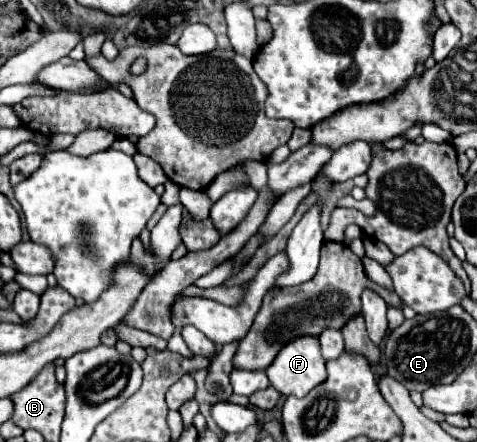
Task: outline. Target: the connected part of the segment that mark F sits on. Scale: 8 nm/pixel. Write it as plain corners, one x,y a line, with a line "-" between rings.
301,335
283,345
269,369
265,371
269,383
279,393
303,397
307,391
325,381
325,359
319,349
319,339

